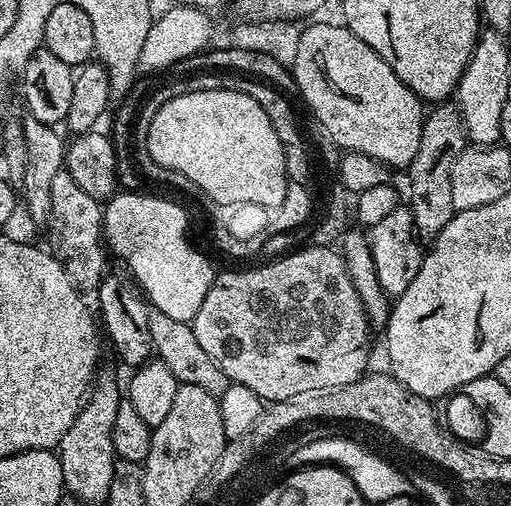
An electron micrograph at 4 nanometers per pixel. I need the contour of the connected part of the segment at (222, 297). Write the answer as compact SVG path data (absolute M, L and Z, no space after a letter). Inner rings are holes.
M307 246L303 251L294 251L291 255L276 260L275 263L266 263L263 267L252 268L251 271L226 271L223 275L222 272L215 274L214 283L208 289L208 297L204 297L204 305L200 305L200 313L196 313L192 324L196 341L200 341L201 347L208 352L208 357L212 357L212 361L216 361L220 369L224 369L230 382L248 385L248 389L252 389L252 393L259 395L267 404L288 401L288 397L296 397L296 393L308 393L308 389L352 385L352 381L361 379L368 371L366 362L370 359L370 351L366 348L366 327L368 328L366 310L356 285L352 285L352 277L348 273L346 262L337 250L330 247Z

